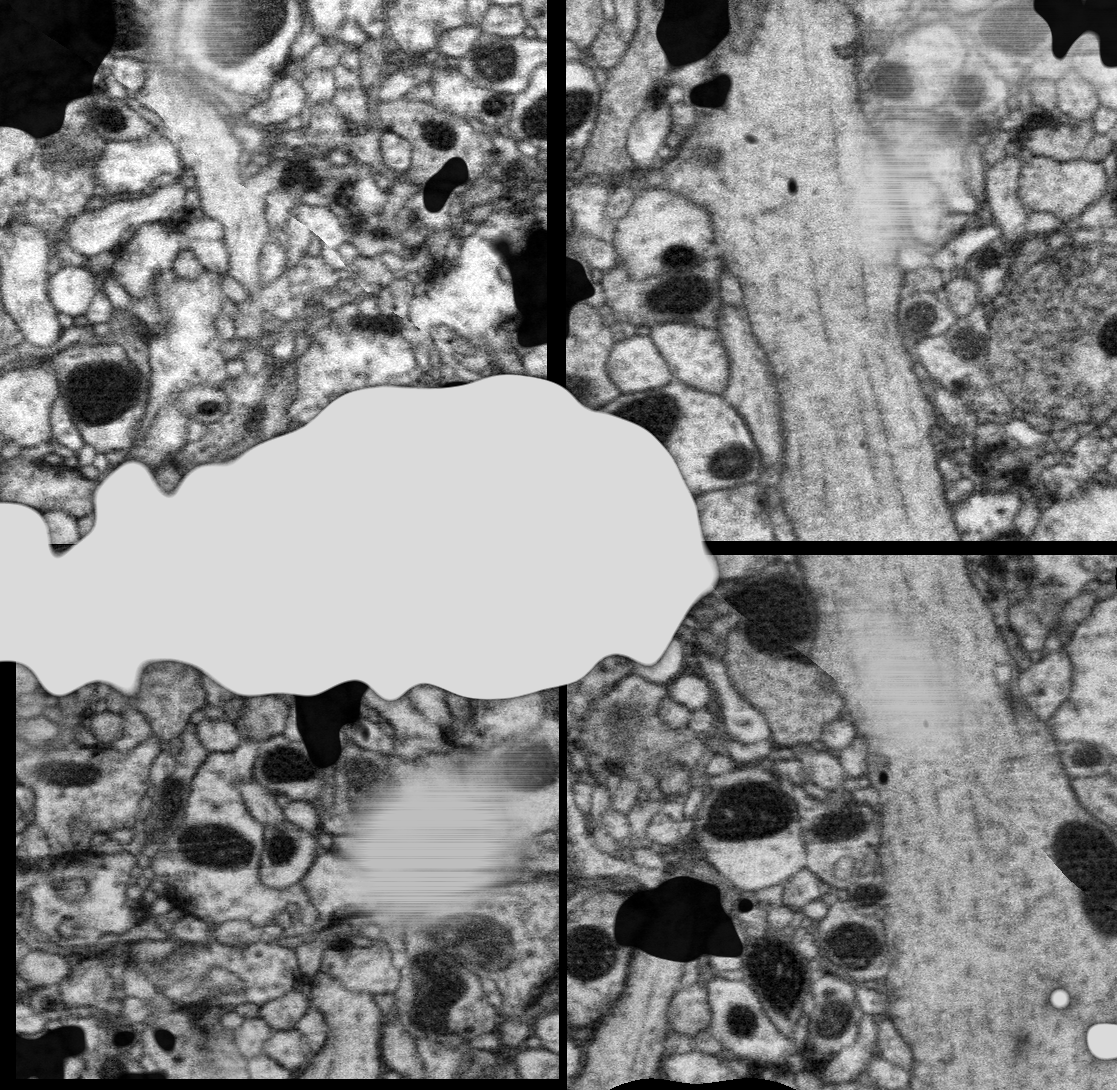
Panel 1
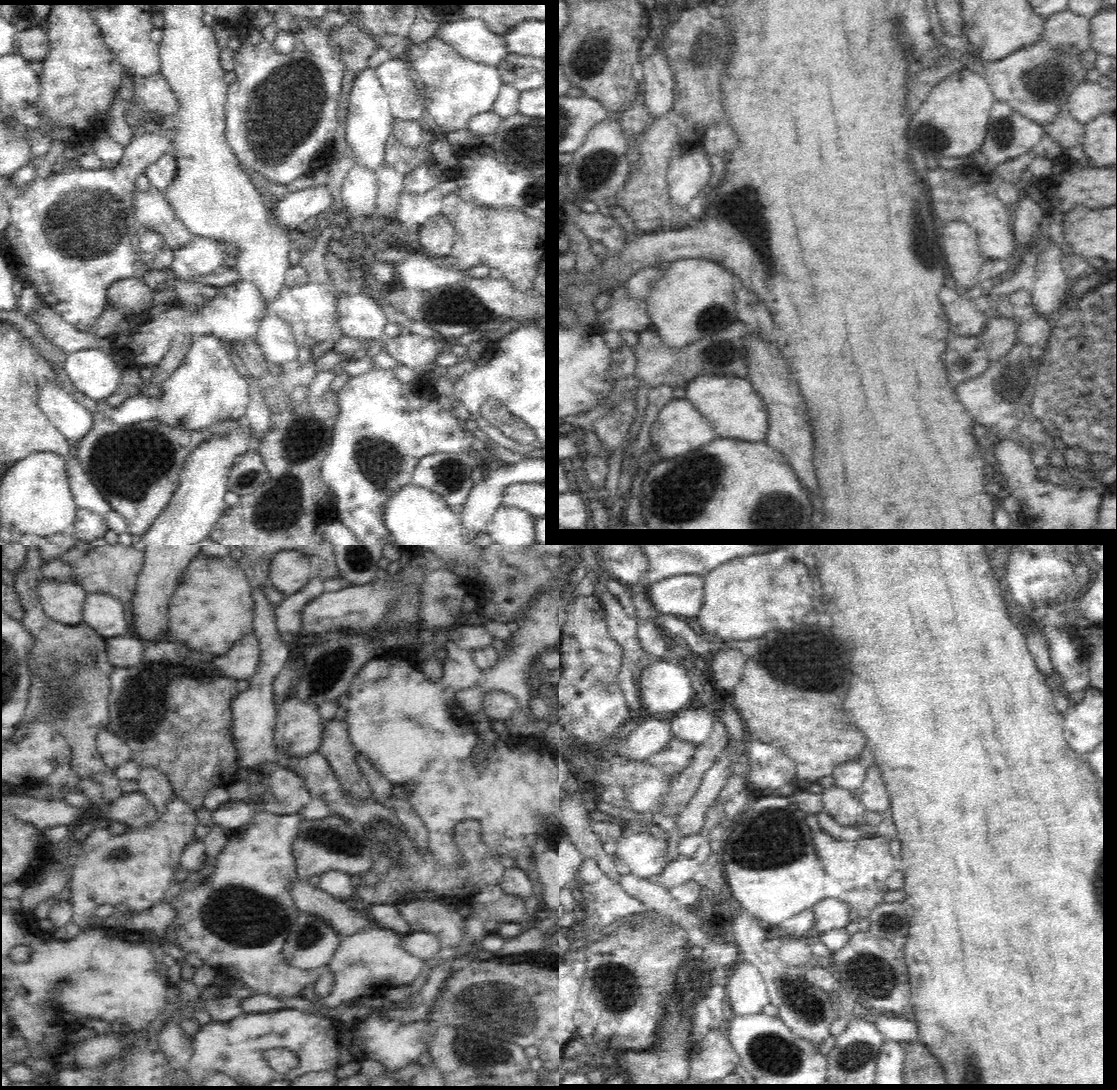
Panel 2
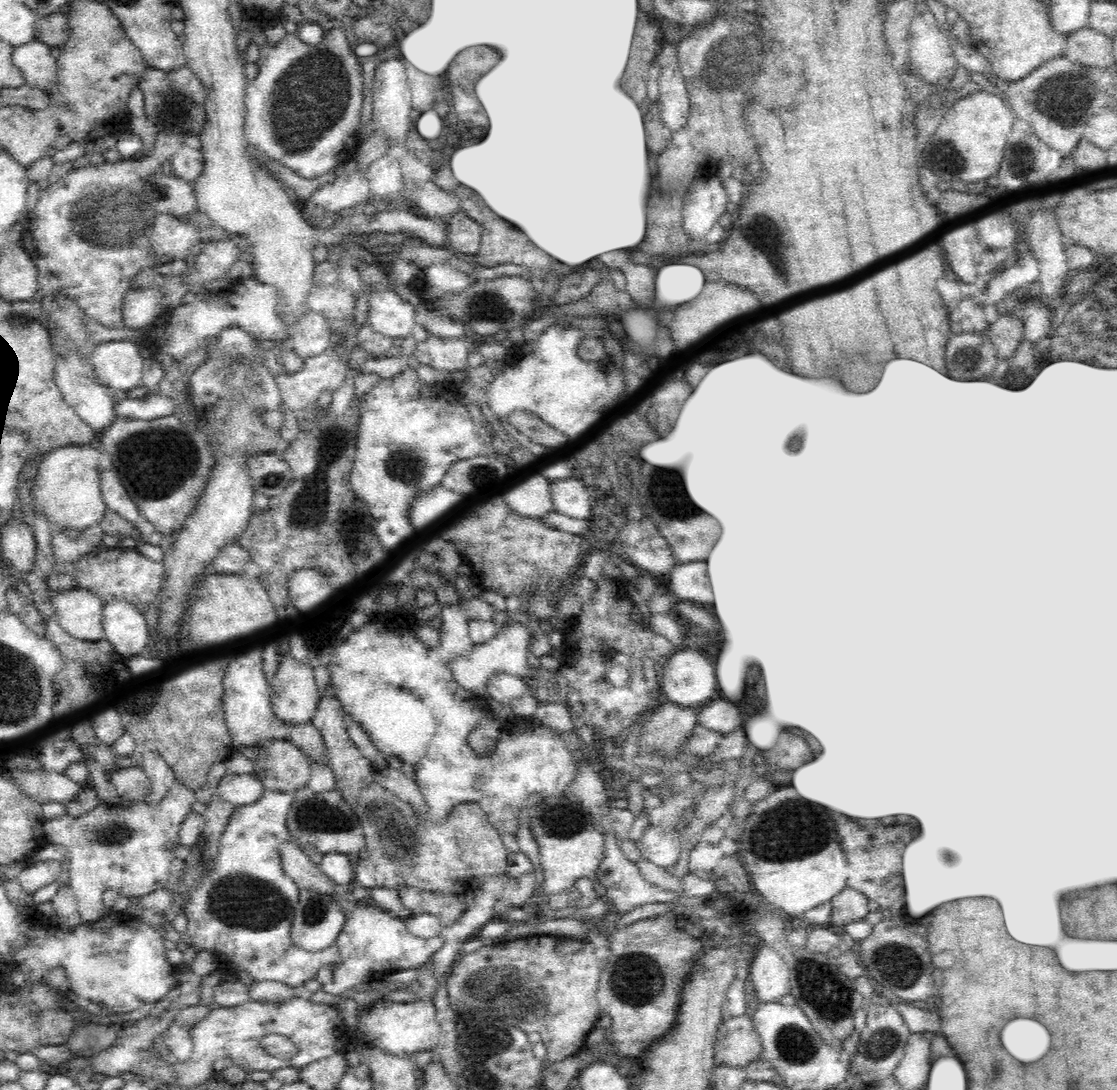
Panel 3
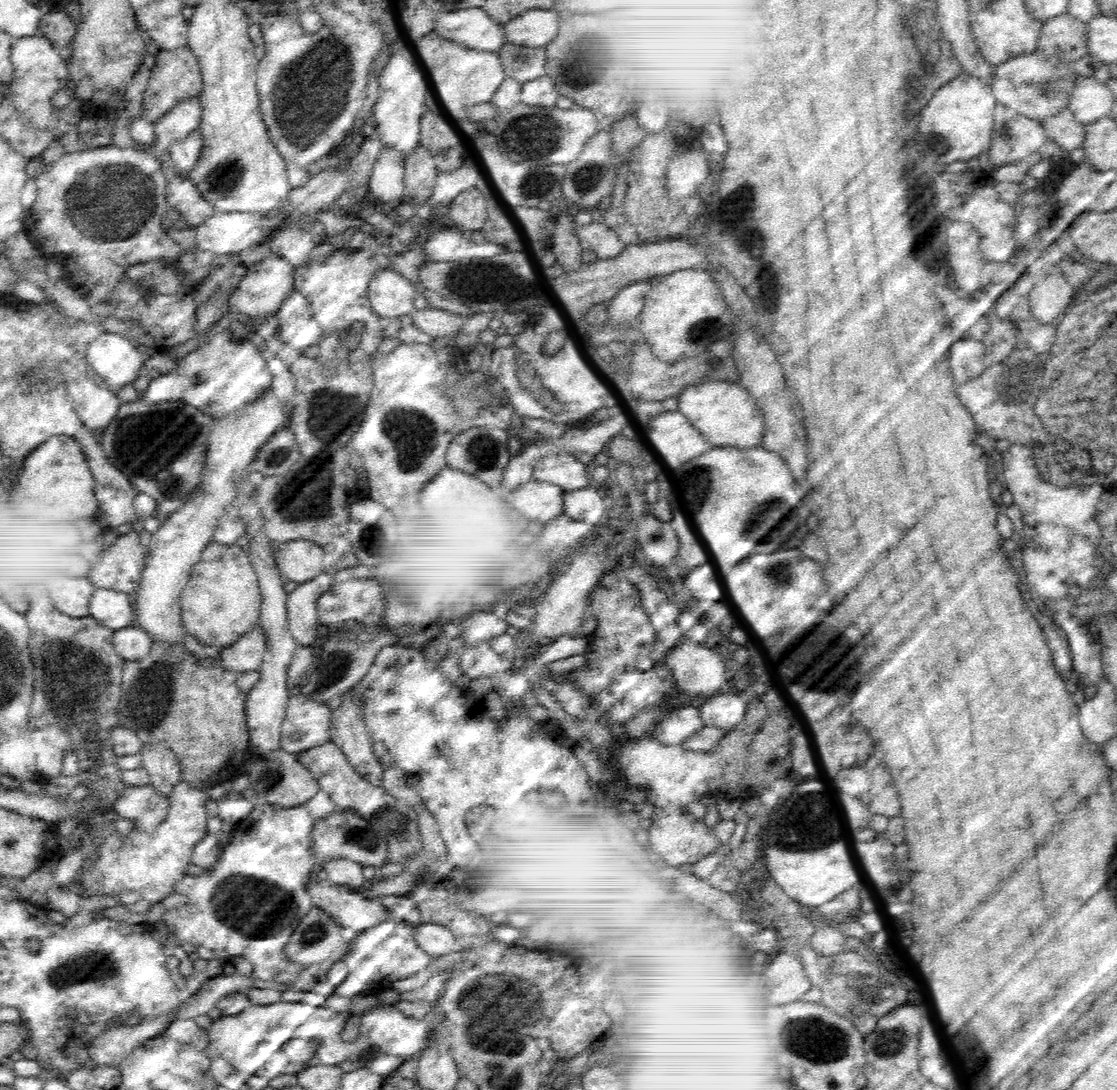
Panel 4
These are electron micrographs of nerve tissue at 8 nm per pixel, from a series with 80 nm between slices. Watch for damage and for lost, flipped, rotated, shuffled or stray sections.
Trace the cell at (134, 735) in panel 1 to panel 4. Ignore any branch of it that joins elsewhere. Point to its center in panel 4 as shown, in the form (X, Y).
(164, 771)

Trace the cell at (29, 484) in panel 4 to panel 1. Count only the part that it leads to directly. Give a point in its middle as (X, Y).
(22, 401)

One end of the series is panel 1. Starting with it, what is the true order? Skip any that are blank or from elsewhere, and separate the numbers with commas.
1, 3, 2, 4

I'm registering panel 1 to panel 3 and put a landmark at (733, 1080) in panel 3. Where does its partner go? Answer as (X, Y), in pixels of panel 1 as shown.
(681, 1053)

